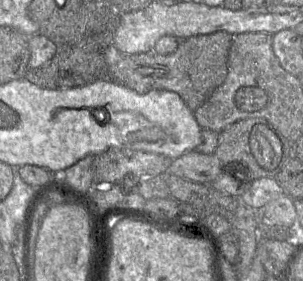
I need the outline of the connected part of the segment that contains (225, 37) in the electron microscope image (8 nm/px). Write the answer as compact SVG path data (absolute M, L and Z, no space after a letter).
M227 32L192 36L179 40L177 49L167 55L160 55L154 51L121 53L112 44L106 51L107 78L101 79L114 80L137 93L148 93L151 90L175 92L194 112L226 78L231 37Z

